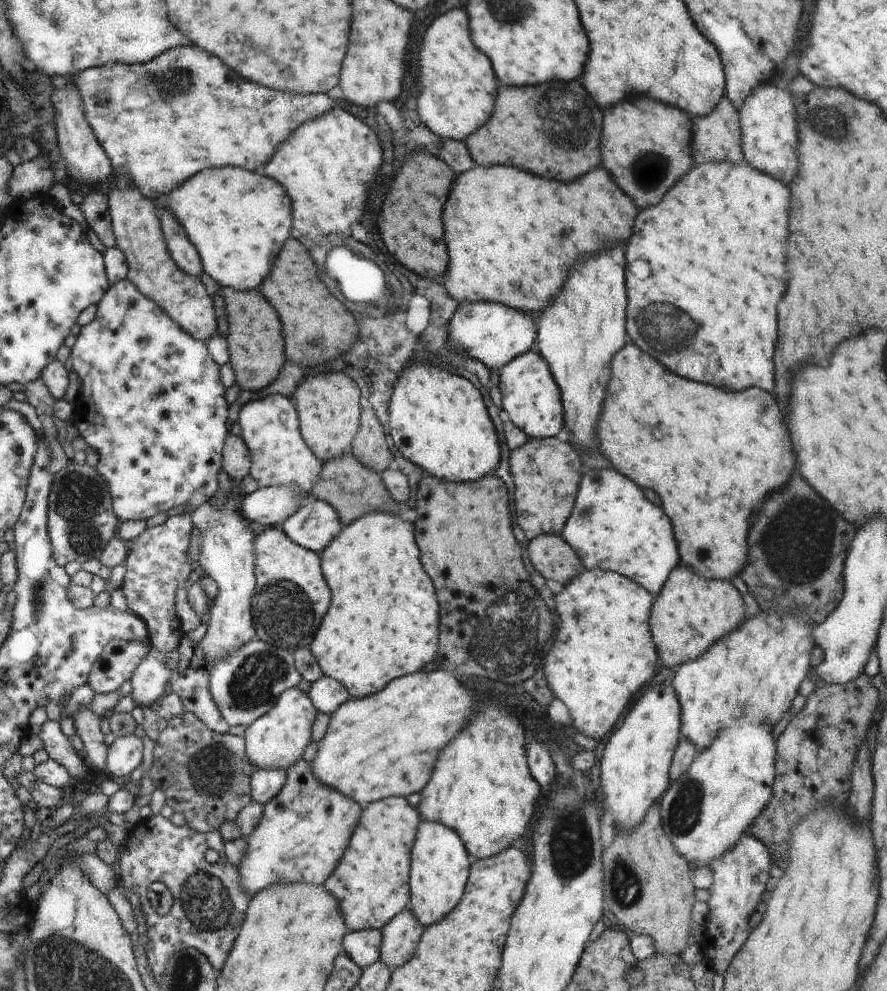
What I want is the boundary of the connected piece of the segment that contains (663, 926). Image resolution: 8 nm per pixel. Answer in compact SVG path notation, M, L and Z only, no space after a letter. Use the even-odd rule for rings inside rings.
M655 804L647 812L639 827L630 833L620 831L614 842L604 850L604 872L608 872L608 904L610 912L620 920L629 932L653 938L655 949L661 955L680 955L688 946L688 936L693 921L690 910L694 906L694 888L690 880L688 860L678 852L664 832L661 806Z

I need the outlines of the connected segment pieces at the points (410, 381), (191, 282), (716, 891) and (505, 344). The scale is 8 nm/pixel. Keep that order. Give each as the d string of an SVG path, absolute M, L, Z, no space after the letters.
M426 366L406 368L406 372L399 376L394 385L389 400L389 433L394 448L404 455L406 460L421 466L433 477L440 476L440 480L455 483L477 481L498 468L500 448L496 432L490 428L490 422L492 420L486 412L480 390L476 390L467 379L458 374L454 378L454 374L448 374L444 370L438 372L438 368L426 368Z
M116 171L116 174L112 175L111 179L107 181L106 189L116 244L117 247L123 249L123 252L126 254L127 265L130 269L127 272L127 279L131 281L132 284L135 284L135 287L139 289L144 296L152 299L156 305L163 308L164 312L167 312L167 315L171 317L176 324L180 325L180 328L191 333L196 340L206 342L209 338L214 337L214 334L217 334L216 328L218 328L218 326L216 326L216 321L218 317L214 316L215 308L212 308L213 298L210 298L210 296L206 294L204 284L200 282L200 278L185 273L170 256L162 232L159 219L160 210L157 203L155 203L153 199L145 197L139 188L129 183L129 176L126 171Z
M747 833L739 840L739 843L735 844L734 848L709 864L713 874L713 883L709 888L710 896L707 902L710 917L705 923L705 928L708 930L706 936L712 940L712 950L706 950L706 952L712 952L714 956L714 962L710 964L716 974L725 974L731 960L747 942L750 934L748 919L756 911L760 896L766 890L770 862L772 858L766 846Z
M462 301L449 322L449 341L458 354L462 351L480 361L490 370L506 367L523 352L530 351L537 340L536 319L530 313L522 313L500 303Z

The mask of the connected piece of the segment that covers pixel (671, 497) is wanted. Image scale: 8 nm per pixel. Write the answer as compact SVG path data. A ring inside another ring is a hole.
M628 341L626 346L612 360L612 392L608 392L608 404L604 404L604 416L600 416L600 448L618 472L632 476L636 484L660 496L664 512L676 524L675 535L684 565L708 579L730 580L739 576L748 560L746 536L750 516L756 510L760 512L766 496L782 488L796 468L796 454L784 426L784 414L774 396L762 389L724 392L708 384L690 382L668 372L638 345ZM730 490L738 490L740 496L730 496ZM736 500L740 500L738 508L734 508ZM722 508L726 510L724 516L718 512Z

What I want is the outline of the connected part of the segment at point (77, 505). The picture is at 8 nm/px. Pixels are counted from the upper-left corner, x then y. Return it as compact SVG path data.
M68 462L64 468L58 470L56 488L52 491L52 544L56 544L56 564L65 565L76 560L86 562L92 558L99 558L107 548L107 544L114 539L118 518L112 510L113 500L110 500L107 481L100 476L100 472L88 463L80 465Z

